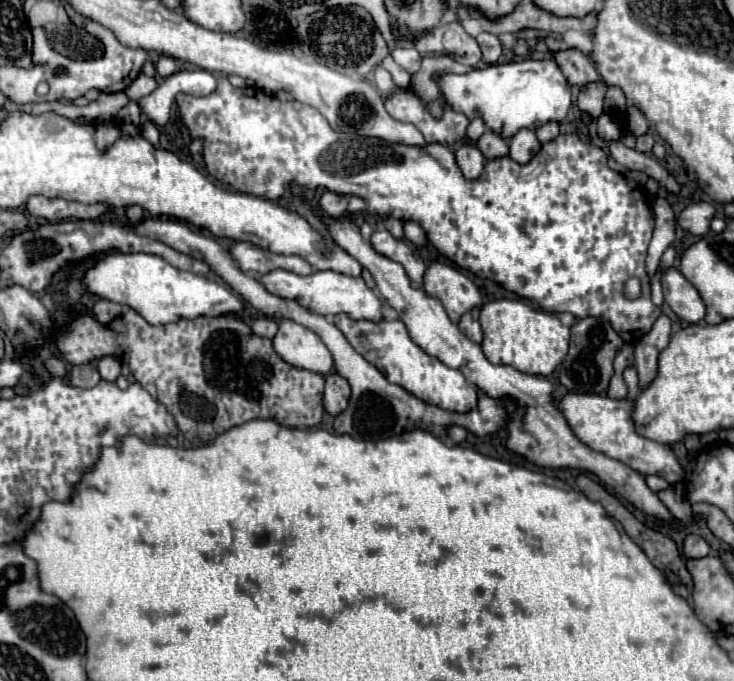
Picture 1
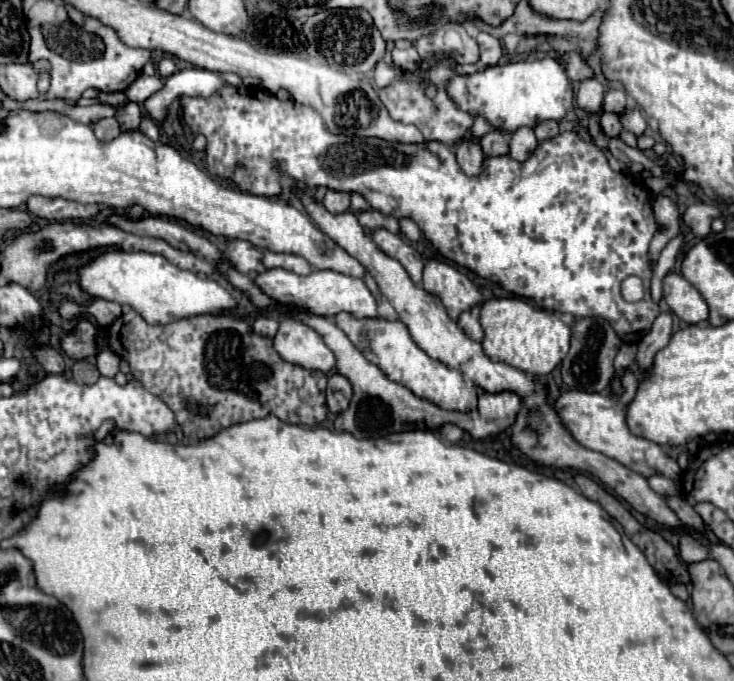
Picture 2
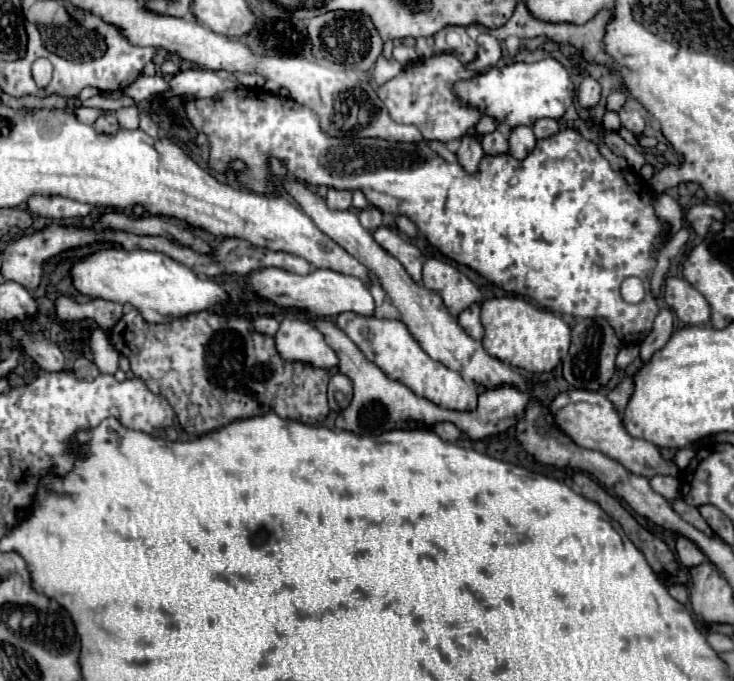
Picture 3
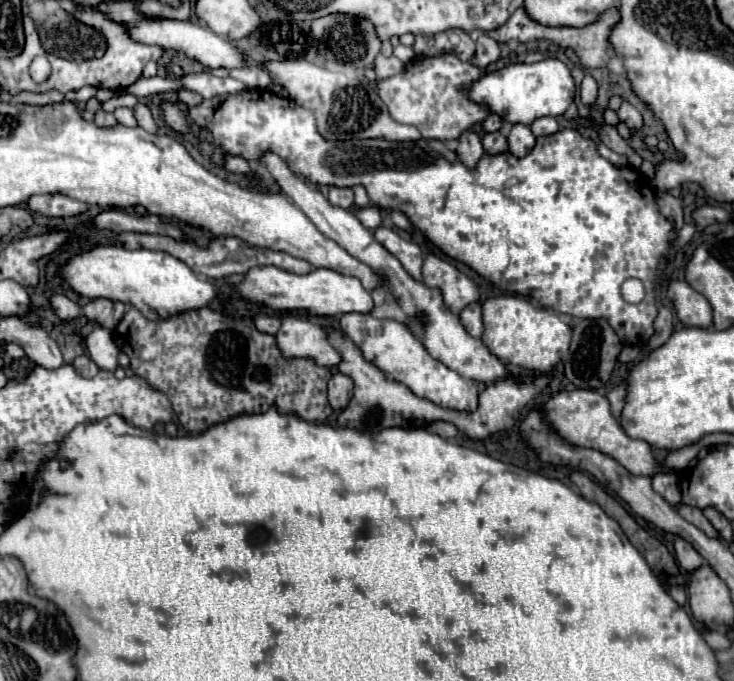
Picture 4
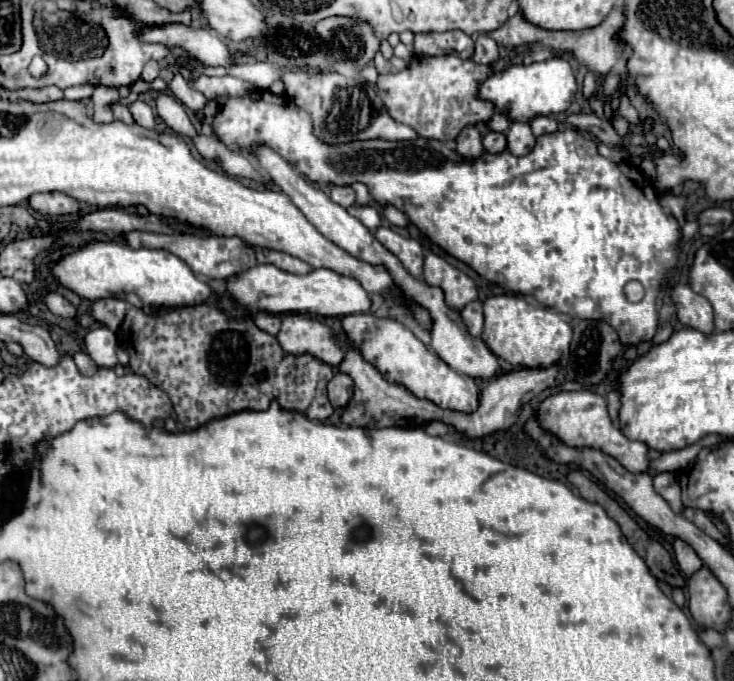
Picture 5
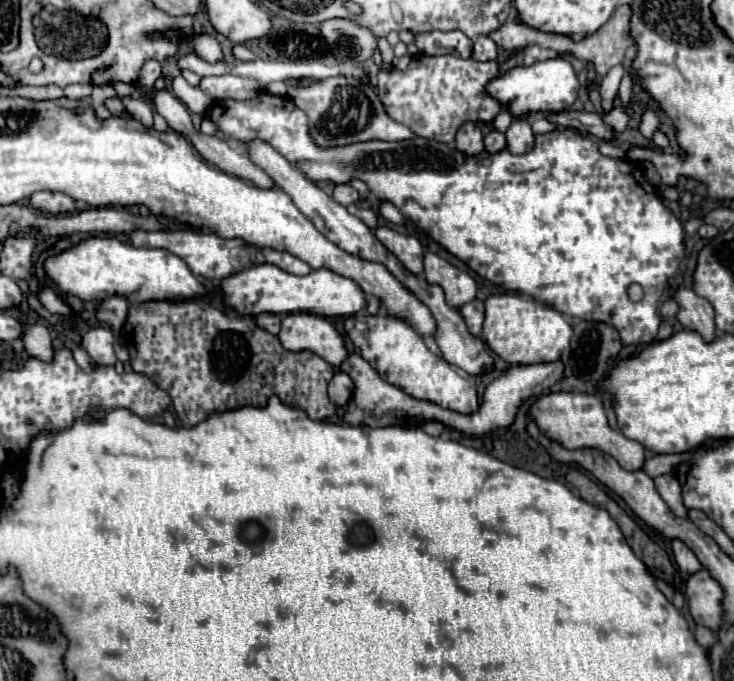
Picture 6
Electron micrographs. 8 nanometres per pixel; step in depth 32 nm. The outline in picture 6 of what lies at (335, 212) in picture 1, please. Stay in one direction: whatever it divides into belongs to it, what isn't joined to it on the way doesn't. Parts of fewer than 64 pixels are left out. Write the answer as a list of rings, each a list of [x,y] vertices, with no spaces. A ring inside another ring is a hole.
[[[340,184],[340,188],[334,188],[334,200],[340,202],[342,206],[356,204],[360,200],[360,192],[350,184]]]

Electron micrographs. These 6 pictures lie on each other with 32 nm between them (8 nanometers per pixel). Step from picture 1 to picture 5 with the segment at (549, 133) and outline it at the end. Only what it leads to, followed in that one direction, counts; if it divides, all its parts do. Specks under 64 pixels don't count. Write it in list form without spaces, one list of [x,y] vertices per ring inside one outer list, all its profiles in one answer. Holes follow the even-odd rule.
[[[536,116],[536,118],[530,122],[530,126],[532,126],[534,134],[540,136],[540,134],[546,134],[546,132],[552,132],[554,128],[558,128],[558,122],[552,120],[550,116]]]

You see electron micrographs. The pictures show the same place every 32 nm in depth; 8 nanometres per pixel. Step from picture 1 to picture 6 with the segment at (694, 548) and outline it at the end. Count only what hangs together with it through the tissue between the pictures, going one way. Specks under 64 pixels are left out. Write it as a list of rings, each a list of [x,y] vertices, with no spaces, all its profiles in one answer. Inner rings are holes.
[[[674,540],[672,542],[672,552],[674,552],[674,560],[676,560],[676,564],[680,566],[682,572],[698,572],[698,570],[702,570],[702,564],[698,562],[696,554],[684,542]]]

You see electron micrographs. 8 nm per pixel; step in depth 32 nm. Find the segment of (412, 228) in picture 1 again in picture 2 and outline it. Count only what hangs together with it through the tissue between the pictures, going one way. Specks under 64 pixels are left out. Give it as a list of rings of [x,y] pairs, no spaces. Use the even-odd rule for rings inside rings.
[[[400,218],[398,222],[400,222],[400,232],[402,232],[404,236],[408,236],[412,242],[420,240],[420,228],[418,228],[412,220],[408,220],[408,218]]]

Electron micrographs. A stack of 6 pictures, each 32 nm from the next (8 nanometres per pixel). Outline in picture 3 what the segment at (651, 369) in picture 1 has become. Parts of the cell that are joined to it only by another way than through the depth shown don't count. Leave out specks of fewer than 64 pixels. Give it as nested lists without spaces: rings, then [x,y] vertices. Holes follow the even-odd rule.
[[[662,308],[660,314],[656,316],[656,320],[654,320],[652,334],[640,346],[640,356],[642,356],[644,362],[650,360],[650,356],[668,342],[670,334],[672,334],[672,322],[674,322],[672,310],[670,308]]]

